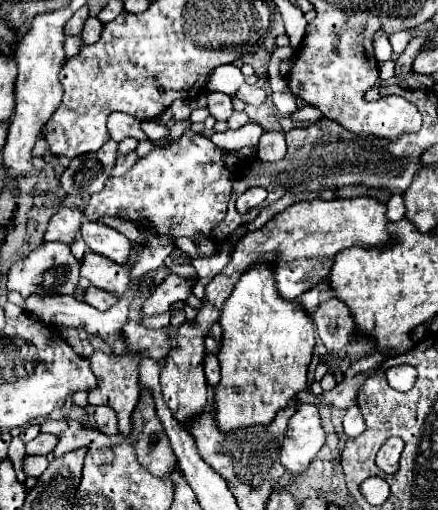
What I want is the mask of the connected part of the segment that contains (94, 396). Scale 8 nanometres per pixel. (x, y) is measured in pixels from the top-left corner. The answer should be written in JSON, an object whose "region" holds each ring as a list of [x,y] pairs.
{"region":[[[95,350],[91,354],[91,368],[97,376],[97,388],[89,392],[87,402],[89,406],[111,406],[117,412],[117,420],[119,420],[119,432],[129,434],[131,432],[131,414],[139,402],[139,364],[135,360],[135,356],[115,356],[115,352],[101,352]]]}

